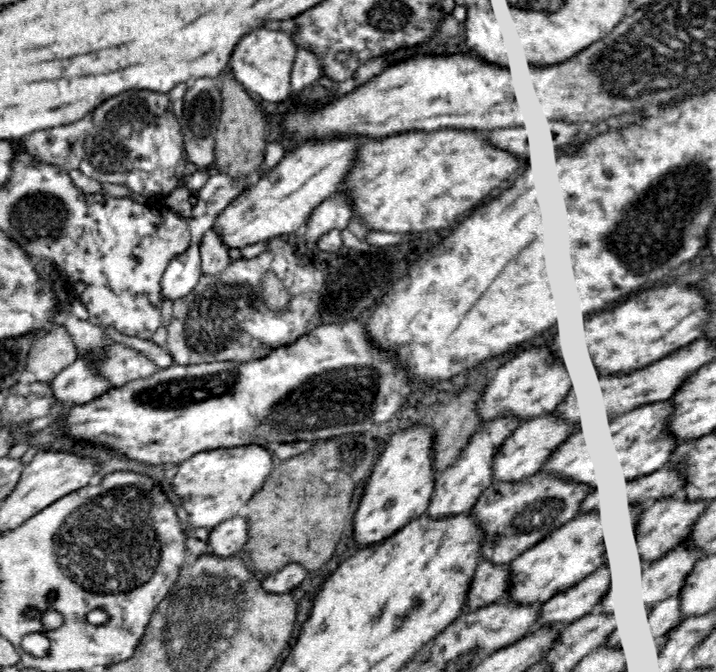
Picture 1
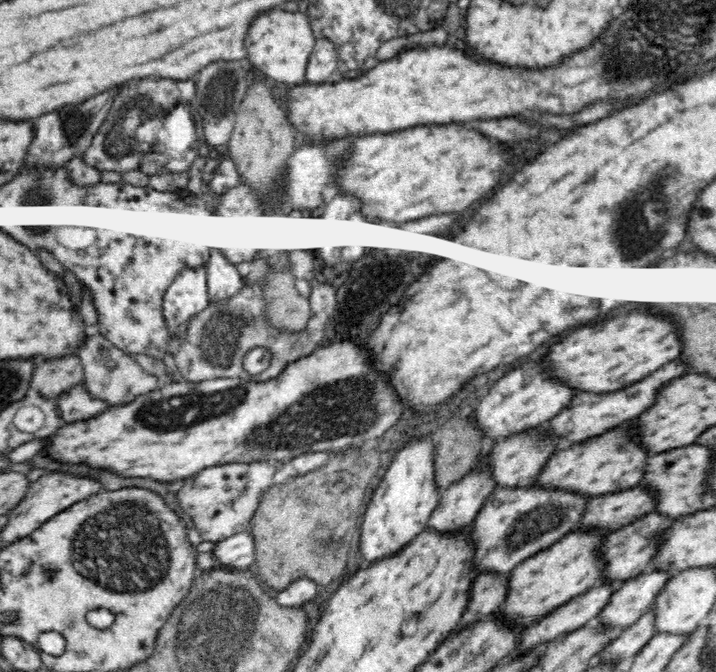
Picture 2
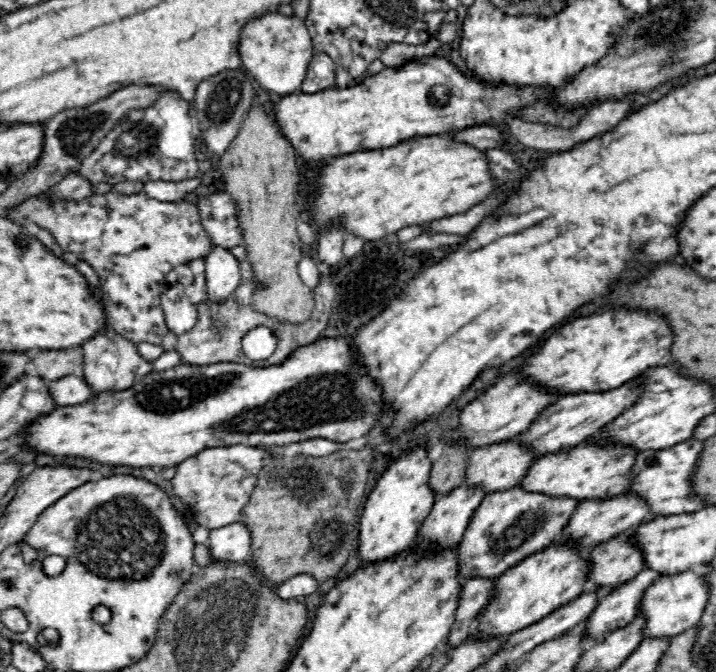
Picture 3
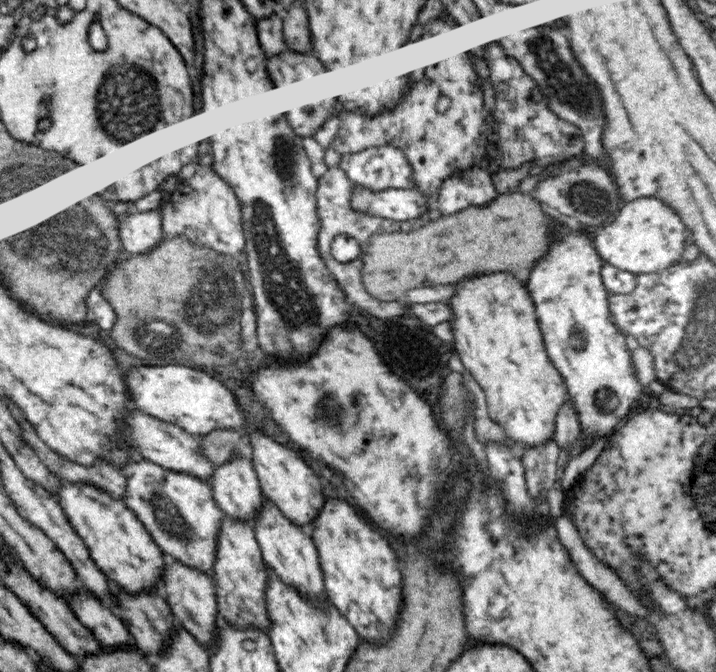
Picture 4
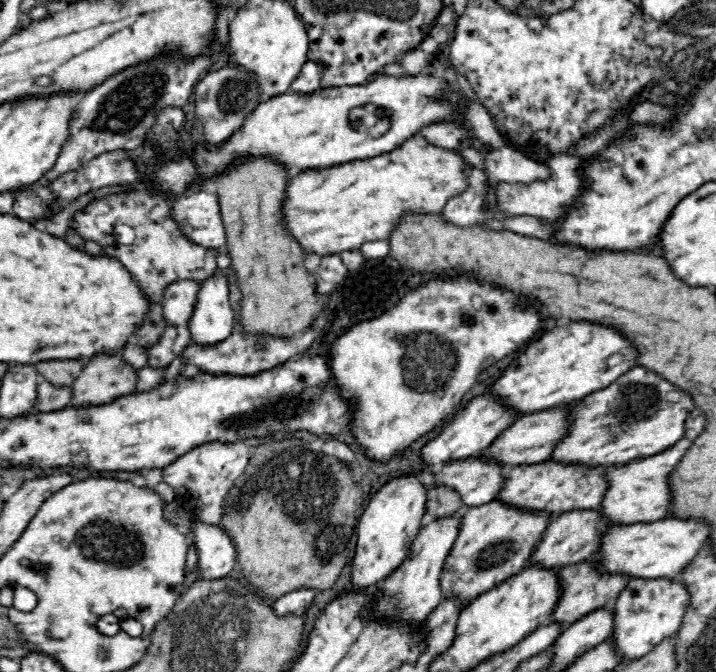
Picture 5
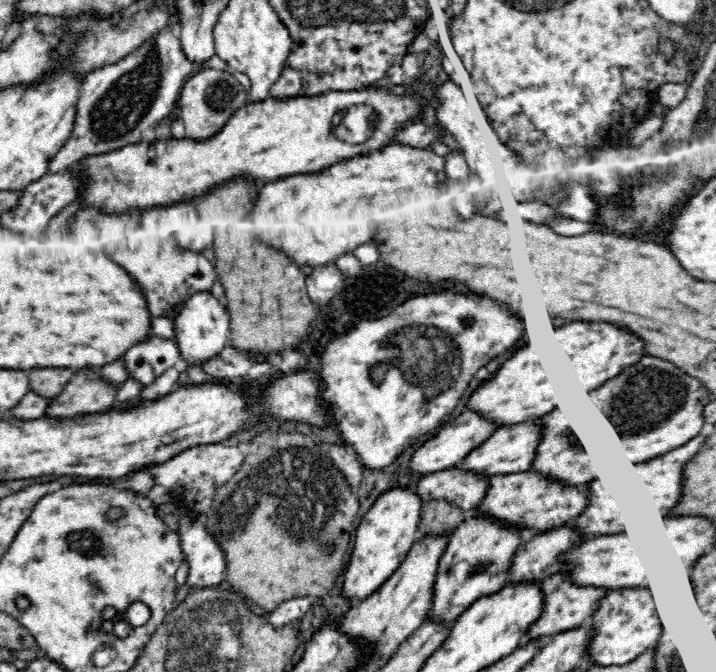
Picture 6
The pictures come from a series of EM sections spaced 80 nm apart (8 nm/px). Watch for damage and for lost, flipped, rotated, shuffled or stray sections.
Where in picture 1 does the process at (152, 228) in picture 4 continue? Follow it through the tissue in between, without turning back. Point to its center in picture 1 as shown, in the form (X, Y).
(231, 536)

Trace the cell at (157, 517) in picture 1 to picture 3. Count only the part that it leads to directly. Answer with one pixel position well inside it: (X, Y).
(125, 546)

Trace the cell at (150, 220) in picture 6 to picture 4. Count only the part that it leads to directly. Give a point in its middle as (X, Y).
(474, 189)

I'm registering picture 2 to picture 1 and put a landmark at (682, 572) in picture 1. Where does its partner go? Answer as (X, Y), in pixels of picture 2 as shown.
(668, 580)

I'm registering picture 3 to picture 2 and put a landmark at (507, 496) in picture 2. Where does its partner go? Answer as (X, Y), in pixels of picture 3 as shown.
(507, 493)

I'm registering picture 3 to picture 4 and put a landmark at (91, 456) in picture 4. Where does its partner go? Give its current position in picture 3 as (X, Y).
(438, 617)

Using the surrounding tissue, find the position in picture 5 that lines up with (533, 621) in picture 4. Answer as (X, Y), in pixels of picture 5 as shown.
(650, 188)

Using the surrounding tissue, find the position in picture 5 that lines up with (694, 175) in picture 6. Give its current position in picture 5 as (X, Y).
(676, 182)

